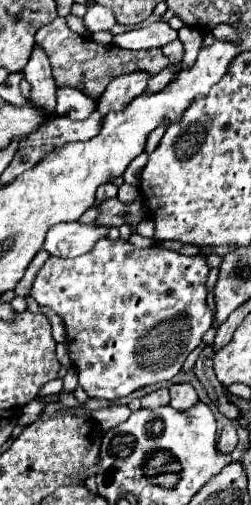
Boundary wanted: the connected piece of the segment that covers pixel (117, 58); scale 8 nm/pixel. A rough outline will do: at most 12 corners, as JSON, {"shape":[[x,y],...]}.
{"shape":[[39,28],[59,86],[97,100],[119,74],[169,64],[161,48],[123,50],[69,30]]}

